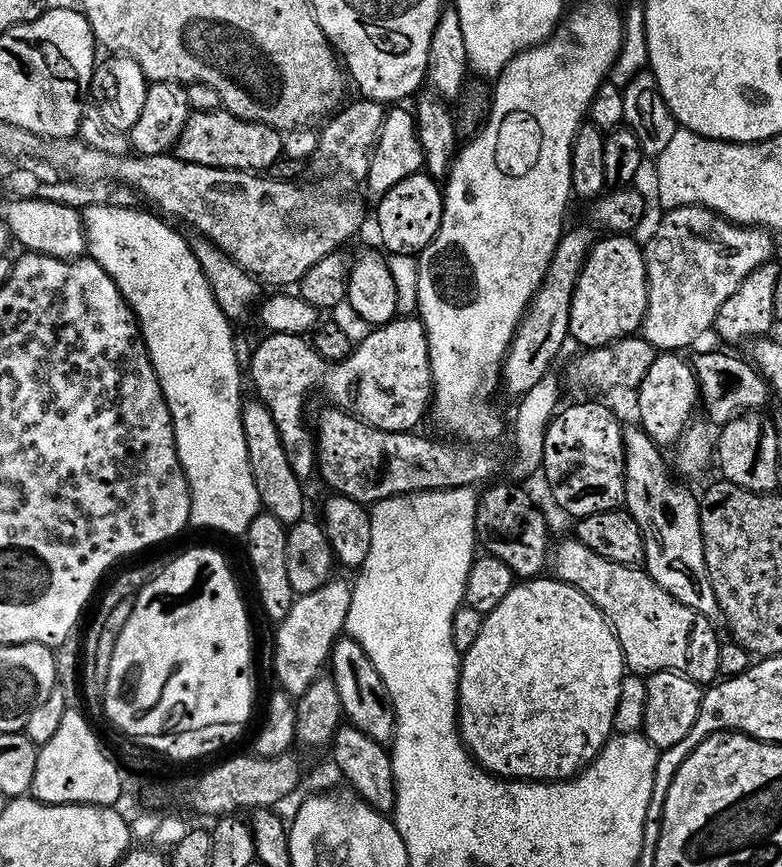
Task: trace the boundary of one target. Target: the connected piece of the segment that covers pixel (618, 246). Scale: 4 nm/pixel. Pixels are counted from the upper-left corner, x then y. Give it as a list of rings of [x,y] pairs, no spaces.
[[[612,234],[609,240],[597,239],[588,254],[588,261],[580,271],[580,277],[572,299],[571,335],[581,343],[607,343],[641,331],[648,309],[648,270],[645,249],[636,245],[631,235]]]

